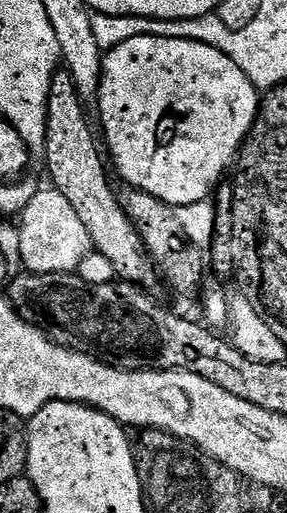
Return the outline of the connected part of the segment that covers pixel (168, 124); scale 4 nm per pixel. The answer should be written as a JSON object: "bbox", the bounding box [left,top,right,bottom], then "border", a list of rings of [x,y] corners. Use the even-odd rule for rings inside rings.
{"bbox":[98,37,261,207],"border":[[[131,37],[120,45],[106,50],[101,74],[101,92],[98,94],[99,111],[103,115],[103,133],[115,156],[124,179],[132,190],[148,193],[167,207],[180,207],[202,202],[215,181],[202,173],[203,161],[215,157],[215,165],[223,169],[236,164],[245,142],[255,128],[261,112],[261,93],[237,67],[227,53],[214,44],[206,45],[191,37]],[[171,157],[179,165],[171,165]]]}

